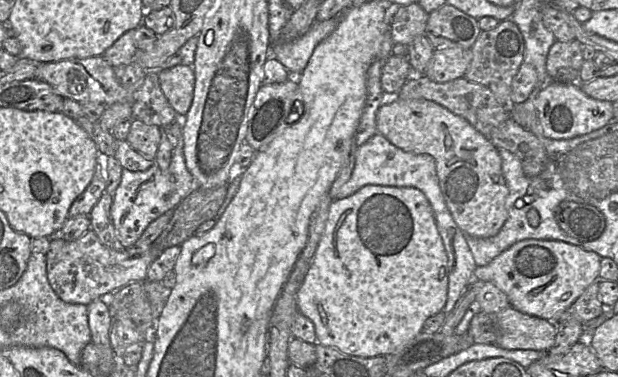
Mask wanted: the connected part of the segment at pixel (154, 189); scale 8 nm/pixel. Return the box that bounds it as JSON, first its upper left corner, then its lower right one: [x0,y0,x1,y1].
[110,140,197,248]

